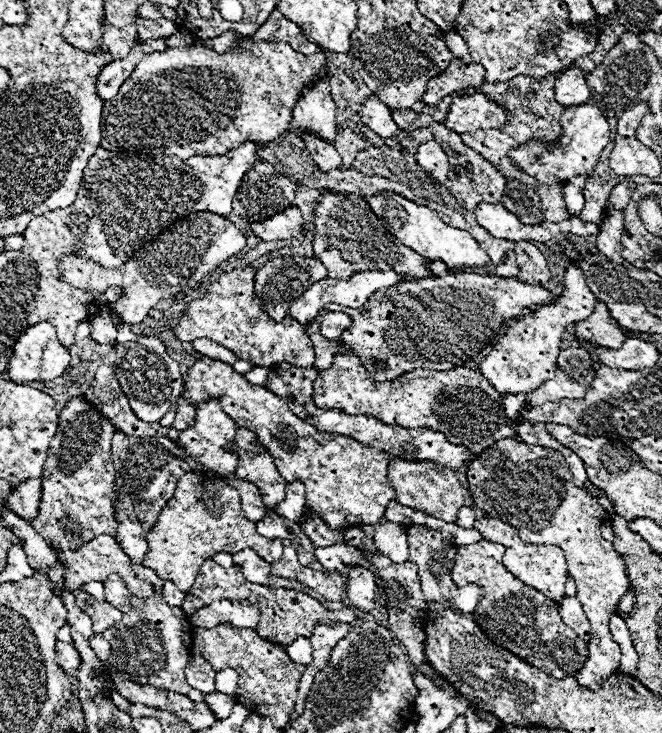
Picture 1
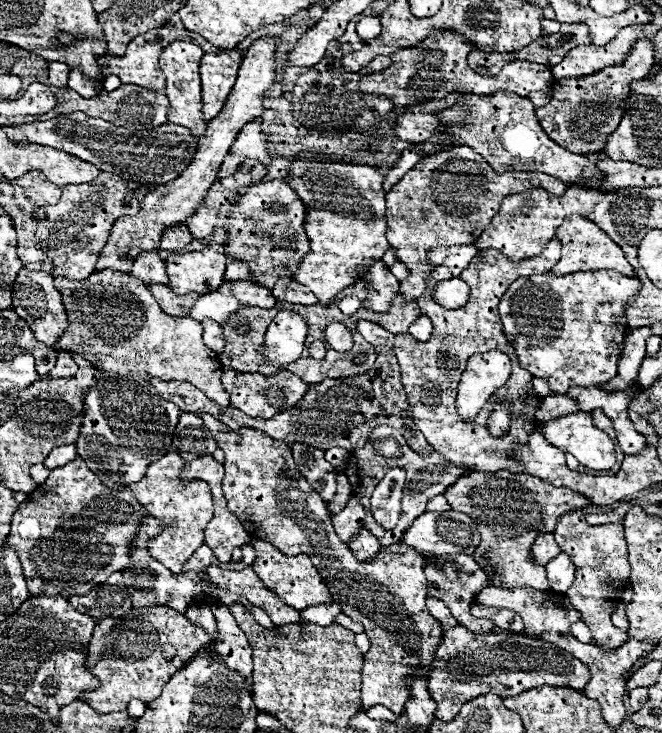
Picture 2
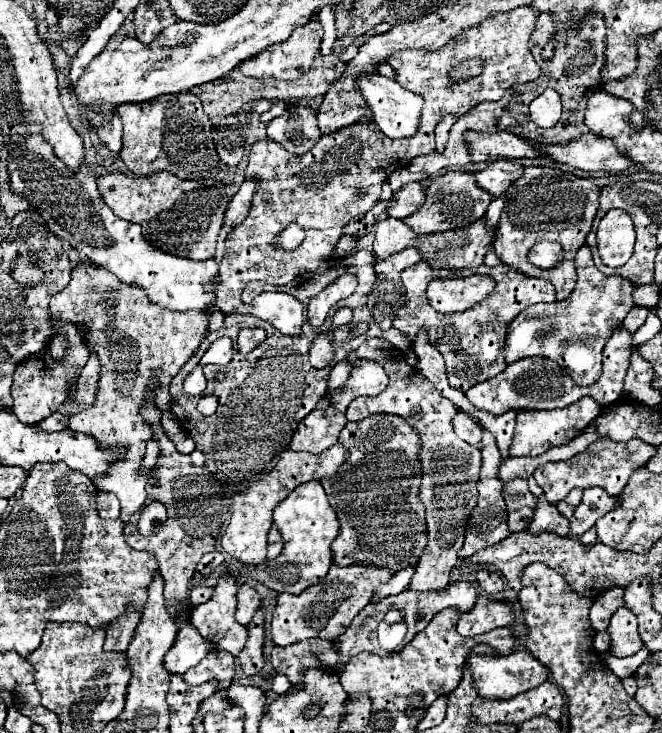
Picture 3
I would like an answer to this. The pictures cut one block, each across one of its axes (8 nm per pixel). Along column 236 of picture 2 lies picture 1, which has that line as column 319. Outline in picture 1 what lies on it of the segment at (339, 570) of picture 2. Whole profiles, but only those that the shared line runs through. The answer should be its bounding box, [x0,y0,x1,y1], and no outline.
[182,356,394,528]

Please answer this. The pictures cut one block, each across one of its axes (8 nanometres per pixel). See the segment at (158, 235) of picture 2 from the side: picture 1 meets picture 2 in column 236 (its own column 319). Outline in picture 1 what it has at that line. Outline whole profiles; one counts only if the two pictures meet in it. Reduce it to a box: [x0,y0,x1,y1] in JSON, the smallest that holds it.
[292,76,336,142]

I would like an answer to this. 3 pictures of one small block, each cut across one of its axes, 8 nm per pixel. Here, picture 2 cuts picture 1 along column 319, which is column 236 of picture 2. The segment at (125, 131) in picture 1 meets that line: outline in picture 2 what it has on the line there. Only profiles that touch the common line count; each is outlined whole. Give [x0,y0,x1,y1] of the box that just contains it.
[200,50,242,122]

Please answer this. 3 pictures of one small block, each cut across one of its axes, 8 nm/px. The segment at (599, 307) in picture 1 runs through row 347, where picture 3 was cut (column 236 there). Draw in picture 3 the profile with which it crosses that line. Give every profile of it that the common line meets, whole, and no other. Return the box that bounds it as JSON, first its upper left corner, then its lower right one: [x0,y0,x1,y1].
[234,582,260,624]

